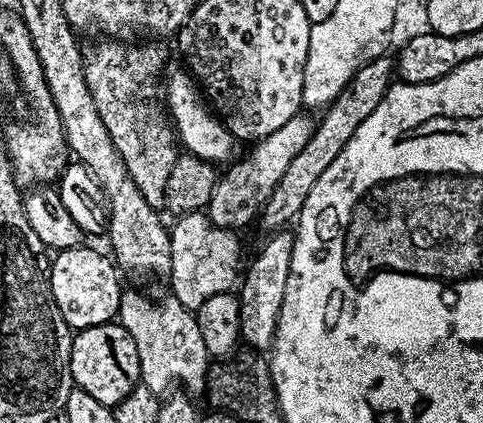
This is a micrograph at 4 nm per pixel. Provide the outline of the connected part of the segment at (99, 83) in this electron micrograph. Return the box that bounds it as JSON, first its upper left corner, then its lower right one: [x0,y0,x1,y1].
[83,40,181,207]

